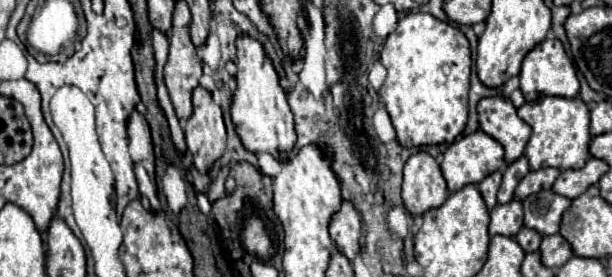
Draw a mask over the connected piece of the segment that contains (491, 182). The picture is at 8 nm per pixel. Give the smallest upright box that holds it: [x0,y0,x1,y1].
[478,169,502,209]

